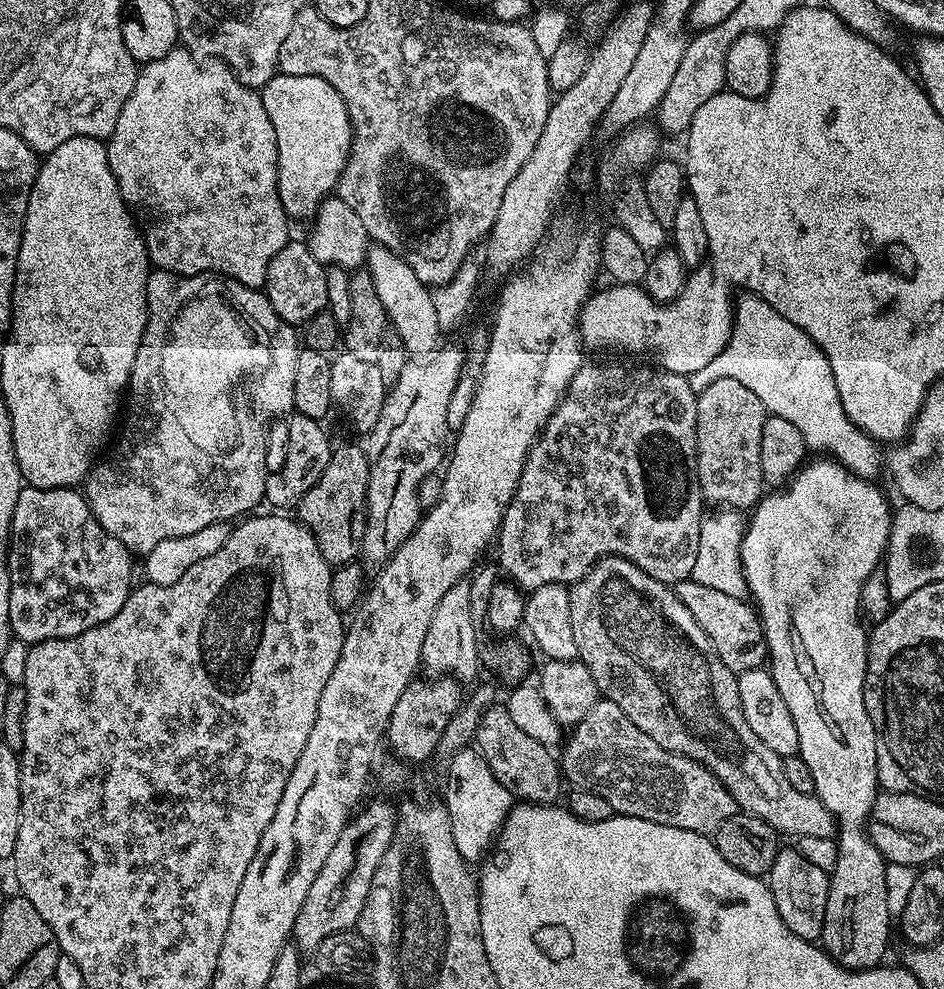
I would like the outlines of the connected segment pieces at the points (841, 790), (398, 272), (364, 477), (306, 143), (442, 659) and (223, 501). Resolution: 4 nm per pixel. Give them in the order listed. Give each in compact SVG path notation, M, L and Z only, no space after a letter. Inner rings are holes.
M831 458L820 459L824 460L809 459L793 474L791 480L772 490L772 493L769 491L761 496L759 503L751 509L750 515L752 517L750 515L747 517L744 537L741 538L741 568L744 571L747 591L754 601L756 611L760 613L760 621L764 627L764 637L768 643L771 676L778 686L779 693L782 694L783 701L786 702L787 709L790 710L795 729L798 730L798 746L800 747L798 755L802 758L802 762L806 762L810 775L814 777L815 796L823 802L826 810L831 812L838 832L840 828L840 836L835 837L836 866L832 869L828 882L828 901L826 902L822 947L844 968L875 968L883 961L880 959L883 958L884 951L888 948L888 935L894 932L894 912L888 902L888 864L884 855L878 850L878 846L874 846L867 830L868 816L872 813L872 807L878 795L875 758L878 728L877 725L876 728L872 725L872 716L868 713L868 704L864 701L864 679L868 676L870 657L868 654L869 633L866 631L866 624L862 619L860 610L860 587L864 585L866 578L872 572L881 567L882 557L887 550L888 539L891 534L894 508L893 505L888 505L883 490L878 486L879 483L864 480L861 476L855 476L853 472L846 470L836 460Z
M379 246L369 247L366 271L370 278L374 278L374 290L378 290L378 298L386 310L390 328L402 338L409 357L424 358L441 347L442 325L435 309L433 293L429 285L422 283L418 274L410 270L400 253Z
M337 443L332 450L332 457L322 470L322 478L306 490L306 494L301 498L298 505L298 519L300 523L305 524L314 534L318 542L318 550L327 564L350 564L357 559L360 552L360 543L364 540L364 528L369 527L368 522L368 479L370 478L370 461L367 451L356 444Z
M277 74L274 78L270 78L270 82L266 82L264 88L259 89L259 93L262 98L262 106L266 106L266 114L270 117L270 126L274 126L274 138L278 142L278 198L282 198L282 206L293 221L311 221L316 211L319 210L321 202L329 199L335 193L336 184L340 180L342 170L348 161L348 153L352 150L352 123L350 122L350 114L346 110L346 102L342 102L342 94L338 94L338 90L334 90L334 86L330 86L330 82L326 82L317 76Z
M462 579L450 588L438 602L430 627L422 644L421 665L434 676L451 676L466 682L480 671L480 645L476 634L474 612L472 610L474 597L472 585L467 579Z
M152 270L149 271L146 282L146 298L148 299L148 321L144 327L144 337L138 346L134 376L135 379L140 380L160 379L160 384L152 388L156 397L153 400L144 400L140 404L141 410L148 416L156 416L160 424L140 424L138 417L130 417L124 433L120 436L120 441L113 446L112 453L101 464L99 461L93 467L82 485L84 499L87 500L94 518L98 518L102 530L114 534L114 538L118 538L118 542L122 542L122 546L126 546L133 554L146 554L154 550L158 542L166 542L166 538L194 534L194 530L202 530L202 526L232 522L237 518L247 517L253 510L259 509L256 507L264 500L264 483L269 474L266 470L268 433L263 423L261 425L243 424L240 421L240 387L244 384L246 395L257 396L272 418L287 417L294 409L294 362L298 362L298 354L301 350L297 329L287 324L274 310L274 306L266 303L265 293L255 288L247 288L245 284L231 280L229 276L219 274L179 276L176 272Z

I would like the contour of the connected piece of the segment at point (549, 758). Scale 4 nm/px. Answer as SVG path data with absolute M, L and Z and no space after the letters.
M493 706L486 709L476 731L474 744L486 758L490 770L494 770L498 782L502 782L502 786L506 786L506 790L510 790L517 801L529 804L551 804L559 801L562 769L553 749L530 738L530 734L525 734L523 730L518 730L507 707Z

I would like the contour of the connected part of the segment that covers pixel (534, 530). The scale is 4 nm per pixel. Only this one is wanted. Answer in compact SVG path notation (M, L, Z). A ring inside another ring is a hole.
M585 364L578 374L571 379L563 400L552 412L551 418L537 437L528 452L527 462L523 466L516 493L508 504L498 529L498 545L500 544L500 564L498 568L509 581L521 590L533 590L540 586L558 583L565 586L577 584L584 575L604 556L621 556L634 562L650 578L658 578L658 582L675 586L682 580L689 579L694 570L694 560L698 553L699 530L702 519L700 504L702 497L696 469L696 402L697 389L691 379L682 374L663 371L655 366L632 368L623 374L620 370L606 368L598 371L591 364Z

